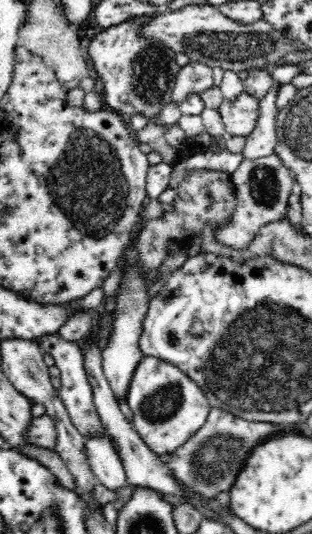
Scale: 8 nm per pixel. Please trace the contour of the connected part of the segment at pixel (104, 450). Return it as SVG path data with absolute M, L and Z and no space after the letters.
M91 435L85 442L85 453L89 466L100 484L111 491L120 490L127 485L122 458L114 451L109 437Z

